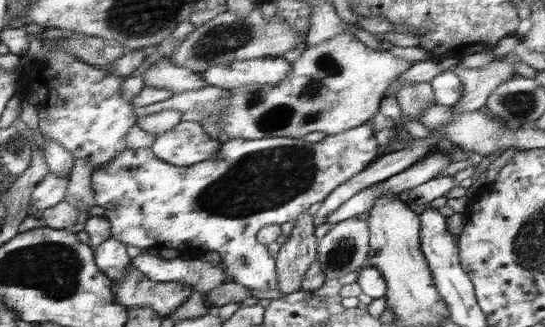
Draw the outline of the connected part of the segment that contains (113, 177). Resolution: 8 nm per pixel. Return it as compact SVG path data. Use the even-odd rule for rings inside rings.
M366 123L361 127L342 133L341 135L327 135L316 144L311 144L311 142L301 140L300 138L286 137L265 138L260 140L230 139L220 144L220 151L216 152L216 156L212 160L205 160L199 164L193 164L187 167L179 167L168 164L167 161L160 160L150 148L139 148L137 150L127 149L117 156L115 160L111 160L108 164L94 170L94 174L91 176L91 189L94 193L96 207L105 210L105 216L103 217L110 222L110 234L113 239L129 246L137 246L137 248L140 249L176 248L181 255L188 257L200 257L206 252L217 252L221 255L221 262L224 265L224 270L229 280L246 286L248 289L275 290L275 288L279 288L276 260L269 254L267 245L261 244L261 242L257 240L259 229L263 228L265 225L281 225L283 222L294 221L303 211L309 209L311 205L325 201L327 196L331 194L335 188L338 188L341 184L347 182L347 180L350 180L355 174L368 168L373 163L373 160L375 161L378 158L379 147L380 145L373 137L373 130L370 123Z

